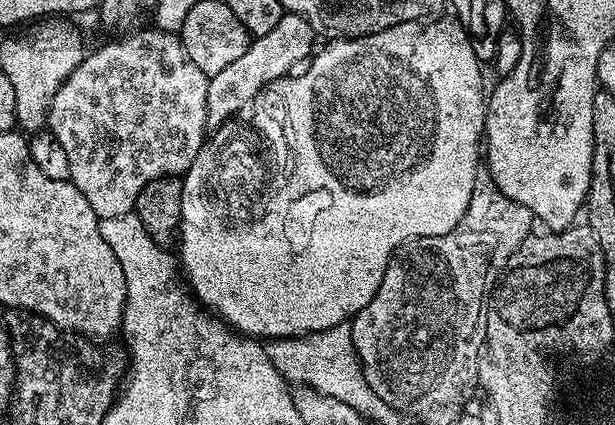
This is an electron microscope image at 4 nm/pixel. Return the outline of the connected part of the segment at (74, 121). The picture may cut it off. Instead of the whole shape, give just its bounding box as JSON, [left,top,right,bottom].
[46,27,209,219]

